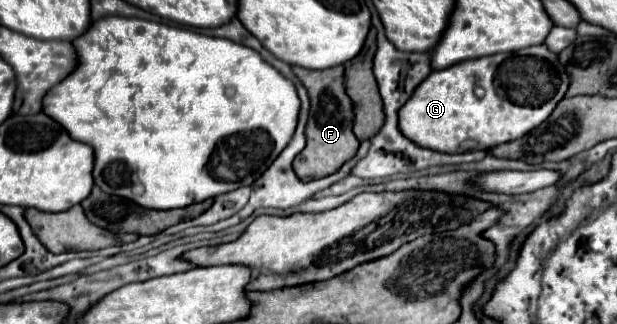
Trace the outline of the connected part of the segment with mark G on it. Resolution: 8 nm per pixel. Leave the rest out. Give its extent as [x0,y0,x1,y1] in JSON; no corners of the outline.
[399,44,569,154]

